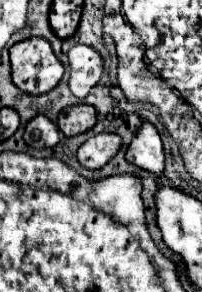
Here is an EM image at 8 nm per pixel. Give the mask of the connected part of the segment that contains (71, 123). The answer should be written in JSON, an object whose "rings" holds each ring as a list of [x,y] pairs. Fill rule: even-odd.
{"rings":[[[75,104],[75,106],[63,108],[63,112],[59,114],[59,128],[65,136],[75,136],[93,128],[95,120],[97,120],[97,114],[93,106]]]}

